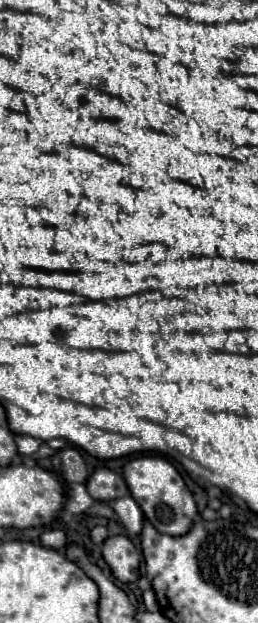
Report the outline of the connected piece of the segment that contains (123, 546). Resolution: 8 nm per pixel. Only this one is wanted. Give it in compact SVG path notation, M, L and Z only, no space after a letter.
M124 535L108 537L102 547L102 557L108 563L112 575L120 583L132 583L140 577L140 553L132 541Z

